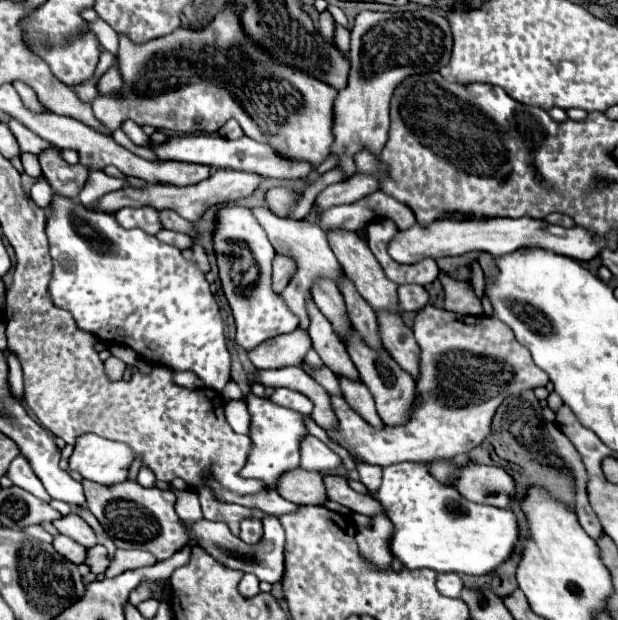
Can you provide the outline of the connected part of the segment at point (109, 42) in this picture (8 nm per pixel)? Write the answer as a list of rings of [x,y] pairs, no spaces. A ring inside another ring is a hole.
[[[101,20],[91,22],[91,30],[93,30],[95,36],[101,40],[103,48],[117,56],[117,46],[119,46],[119,36],[117,36],[117,32],[115,32],[107,22],[101,22]]]

